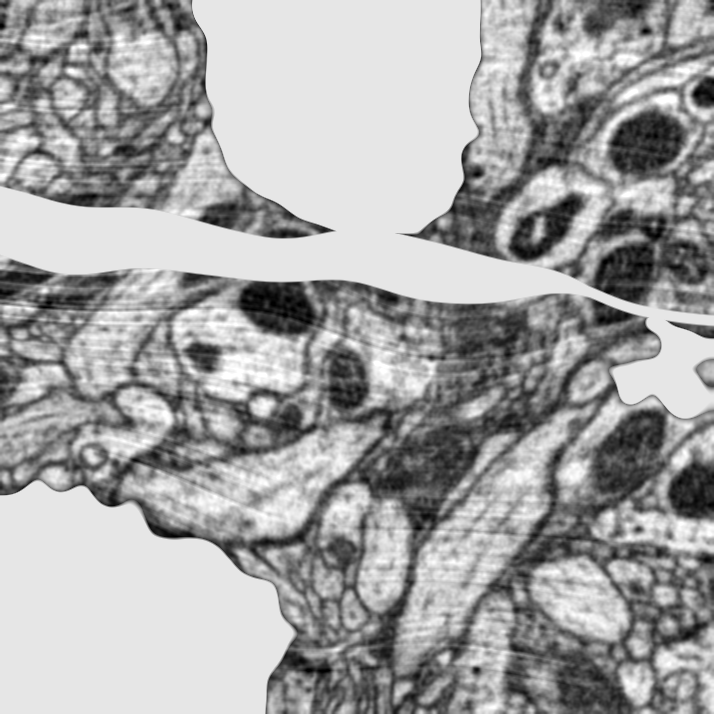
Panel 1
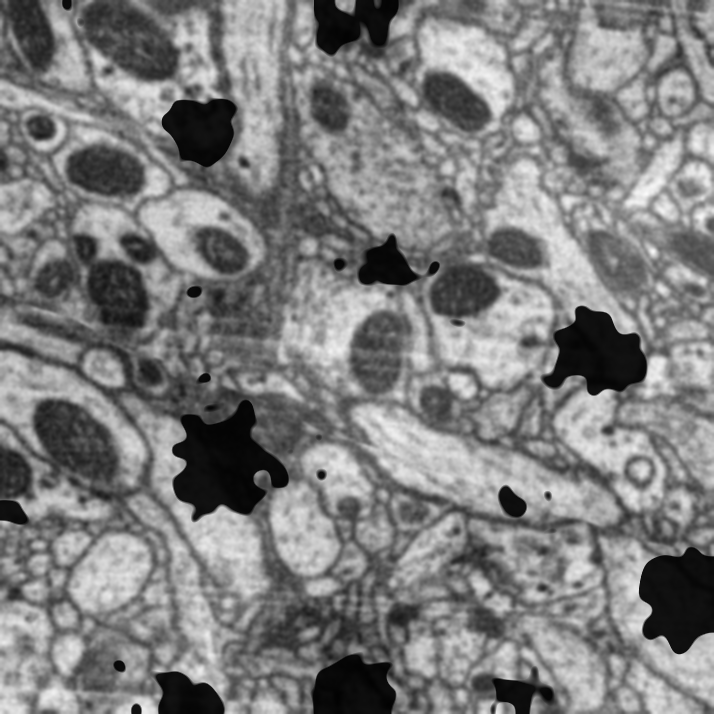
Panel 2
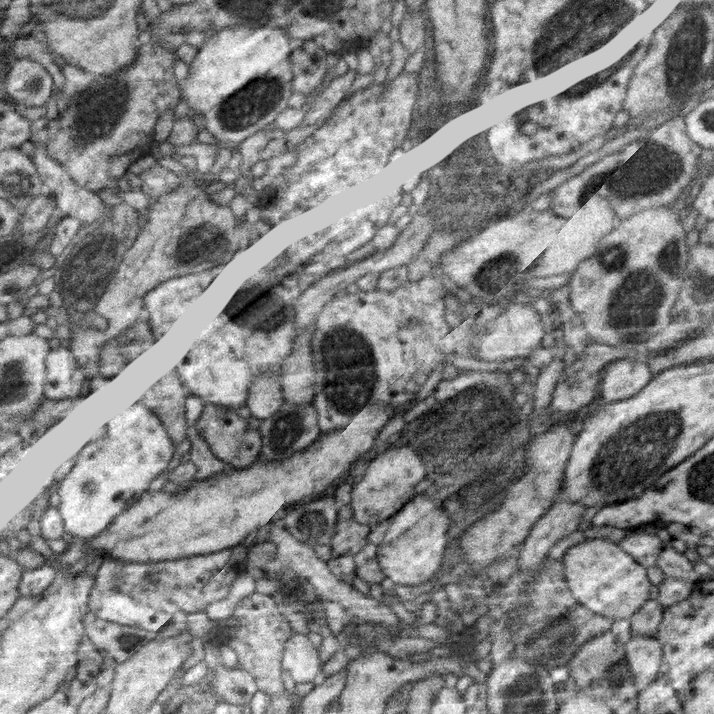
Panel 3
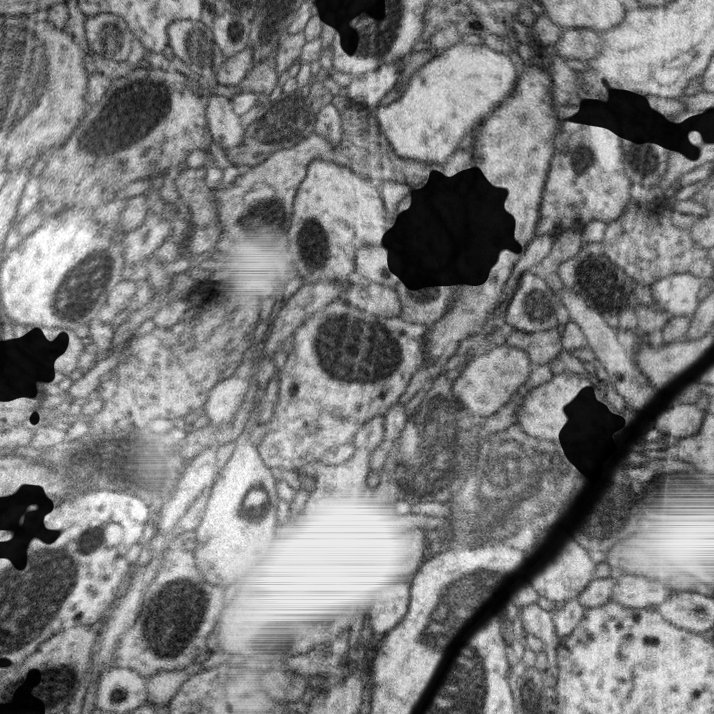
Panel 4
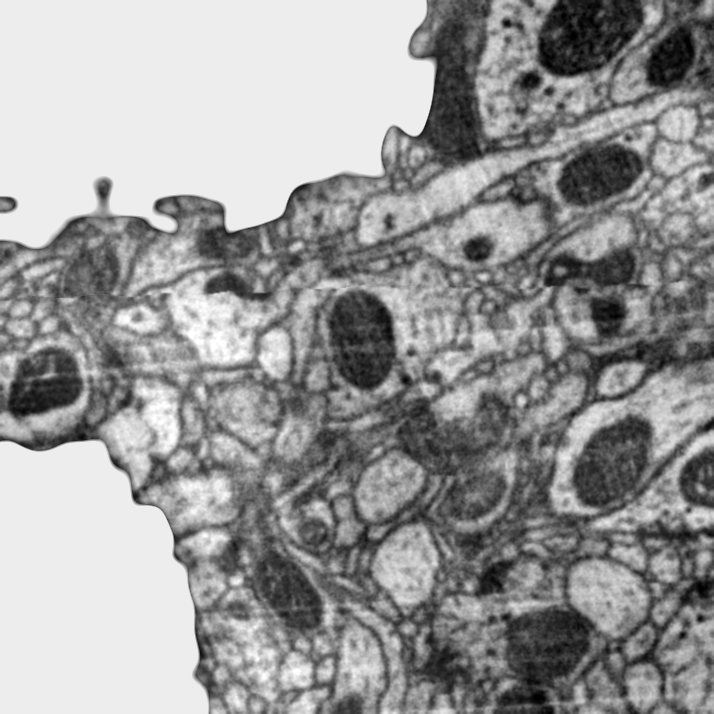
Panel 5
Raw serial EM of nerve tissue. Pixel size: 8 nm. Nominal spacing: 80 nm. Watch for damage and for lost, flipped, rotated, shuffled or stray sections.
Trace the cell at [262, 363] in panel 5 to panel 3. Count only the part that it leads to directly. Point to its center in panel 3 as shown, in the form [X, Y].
[264, 400]

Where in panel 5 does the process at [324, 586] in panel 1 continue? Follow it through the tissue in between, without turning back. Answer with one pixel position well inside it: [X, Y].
[350, 530]

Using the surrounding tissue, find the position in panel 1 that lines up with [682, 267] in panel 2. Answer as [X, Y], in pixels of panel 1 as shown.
[17, 300]

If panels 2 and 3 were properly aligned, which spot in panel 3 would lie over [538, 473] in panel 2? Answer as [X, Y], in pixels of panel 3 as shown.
[190, 494]

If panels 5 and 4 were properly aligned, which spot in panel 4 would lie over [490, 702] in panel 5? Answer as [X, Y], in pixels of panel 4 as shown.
[663, 464]

